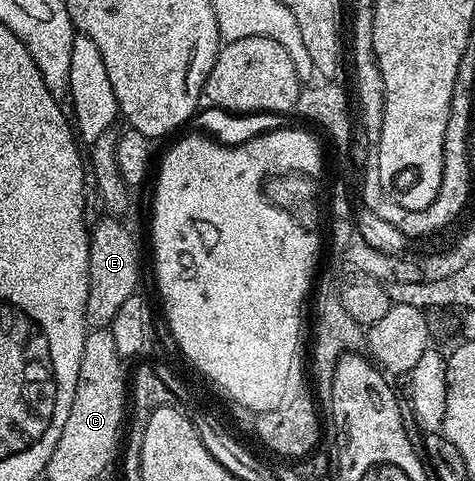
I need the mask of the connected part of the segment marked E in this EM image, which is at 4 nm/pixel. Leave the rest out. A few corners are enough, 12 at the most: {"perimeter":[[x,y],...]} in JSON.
{"perimeter":[[117,217],[91,227],[85,322],[107,329],[137,291],[140,252]]}

